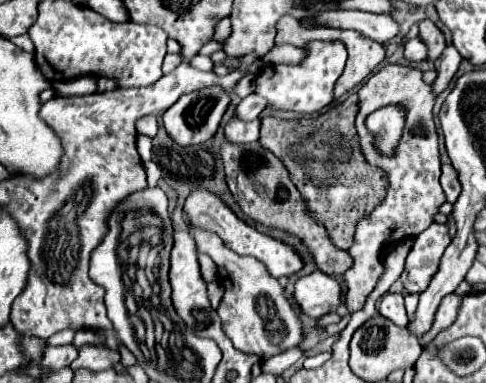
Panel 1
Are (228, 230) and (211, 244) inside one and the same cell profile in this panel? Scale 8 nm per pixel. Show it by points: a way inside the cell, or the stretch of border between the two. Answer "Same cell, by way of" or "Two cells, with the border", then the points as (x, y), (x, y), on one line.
Two cells, with the border (184, 217), (187, 217), (193, 226), (217, 233), (226, 244), (226, 247), (234, 251), (234, 253), (256, 257), (256, 259), (263, 261), (268, 268)

